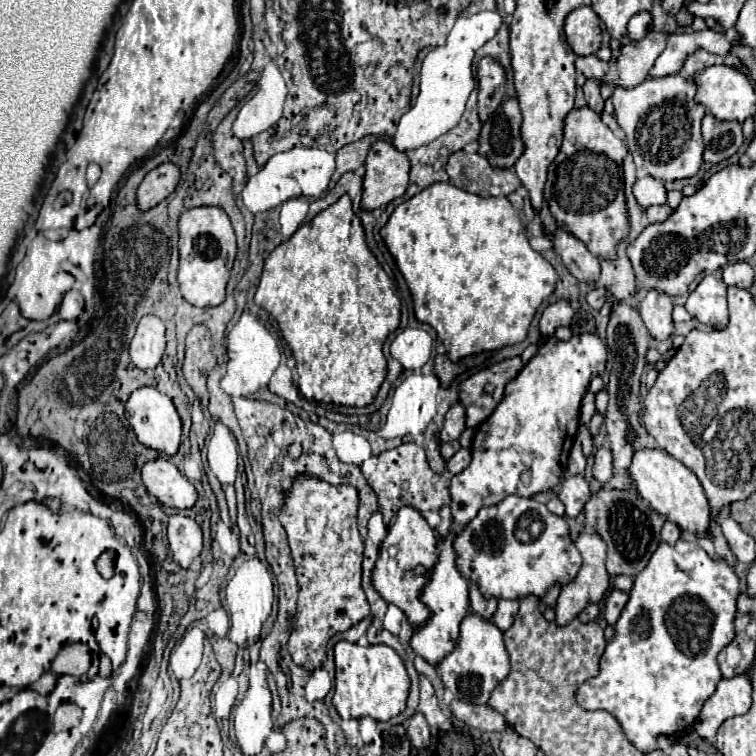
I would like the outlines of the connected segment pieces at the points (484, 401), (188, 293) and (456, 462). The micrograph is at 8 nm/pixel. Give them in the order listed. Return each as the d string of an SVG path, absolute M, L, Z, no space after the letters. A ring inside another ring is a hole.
M520 357L504 359L484 371L478 371L460 385L460 403L466 409L468 427L478 427L492 415L504 397L506 383L510 383L522 367L524 363Z
M206 205L180 215L180 267L178 283L184 299L196 307L216 307L226 297L228 275L236 257L236 235L224 209Z
M460 449L460 451L446 463L446 469L448 469L452 475L456 475L456 473L460 473L462 469L466 469L466 467L470 465L470 459L472 459L470 449Z

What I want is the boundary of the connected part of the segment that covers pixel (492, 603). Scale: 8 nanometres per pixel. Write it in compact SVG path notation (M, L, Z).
M470 585L470 609L472 609L472 613L476 613L482 619L490 621L492 615L494 615L494 611L496 611L496 605L498 605L496 599L484 599L484 597L480 597L480 591L476 589L476 585Z

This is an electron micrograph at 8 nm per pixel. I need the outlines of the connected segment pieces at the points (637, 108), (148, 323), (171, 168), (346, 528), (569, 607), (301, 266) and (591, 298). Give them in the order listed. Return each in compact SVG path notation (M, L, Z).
M680 73L662 79L646 79L632 89L614 89L612 101L616 107L616 121L626 133L628 151L632 153L636 167L644 167L652 177L662 181L686 179L698 173L704 151L700 135L704 107L694 101L694 93L696 87Z
M144 315L138 321L136 333L130 341L130 359L138 369L154 369L166 347L164 323L156 315Z
M162 163L152 169L138 187L138 207L152 209L160 201L164 201L178 185L180 169L174 163Z
M300 475L280 511L280 523L288 533L300 587L298 613L288 639L288 651L292 661L306 671L322 667L326 659L326 643L332 635L348 631L370 611L366 595L360 587L364 539L358 533L356 509L358 491L354 487L334 487L326 481Z
M584 531L576 541L574 541L576 549L582 555L582 567L578 571L578 575L562 587L562 593L558 597L558 605L556 605L556 623L558 625L568 625L572 619L578 617L578 613L588 605L588 603L600 603L602 597L606 595L608 587L610 587L610 575L606 573L606 545L604 541L600 541L600 537L596 537L596 533L592 531Z
M348 195L320 211L310 223L300 225L288 241L270 253L254 301L278 321L290 345L296 359L298 391L302 397L352 407L366 407L374 401L388 373L382 347L388 335L400 325L400 299L396 297L392 281L370 253L364 239L364 227L352 211Z
M596 288L587 294L586 300L590 307L592 307L595 310L600 310L603 307L604 303L606 302L606 297L607 297L606 289Z

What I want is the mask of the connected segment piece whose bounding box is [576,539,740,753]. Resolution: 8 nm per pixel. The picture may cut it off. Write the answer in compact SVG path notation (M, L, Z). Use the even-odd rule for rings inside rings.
M678 539L674 545L660 543L650 557L648 565L636 575L630 599L614 625L616 637L606 645L600 659L600 675L588 679L578 689L578 705L594 711L602 709L612 713L624 727L626 737L642 751L650 753L656 749L656 737L660 733L674 737L688 729L704 701L716 691L722 673L718 669L718 653L734 637L736 599L740 595L740 579L734 569L724 561L714 561L696 541ZM632 633L648 633L638 641L632 641Z

